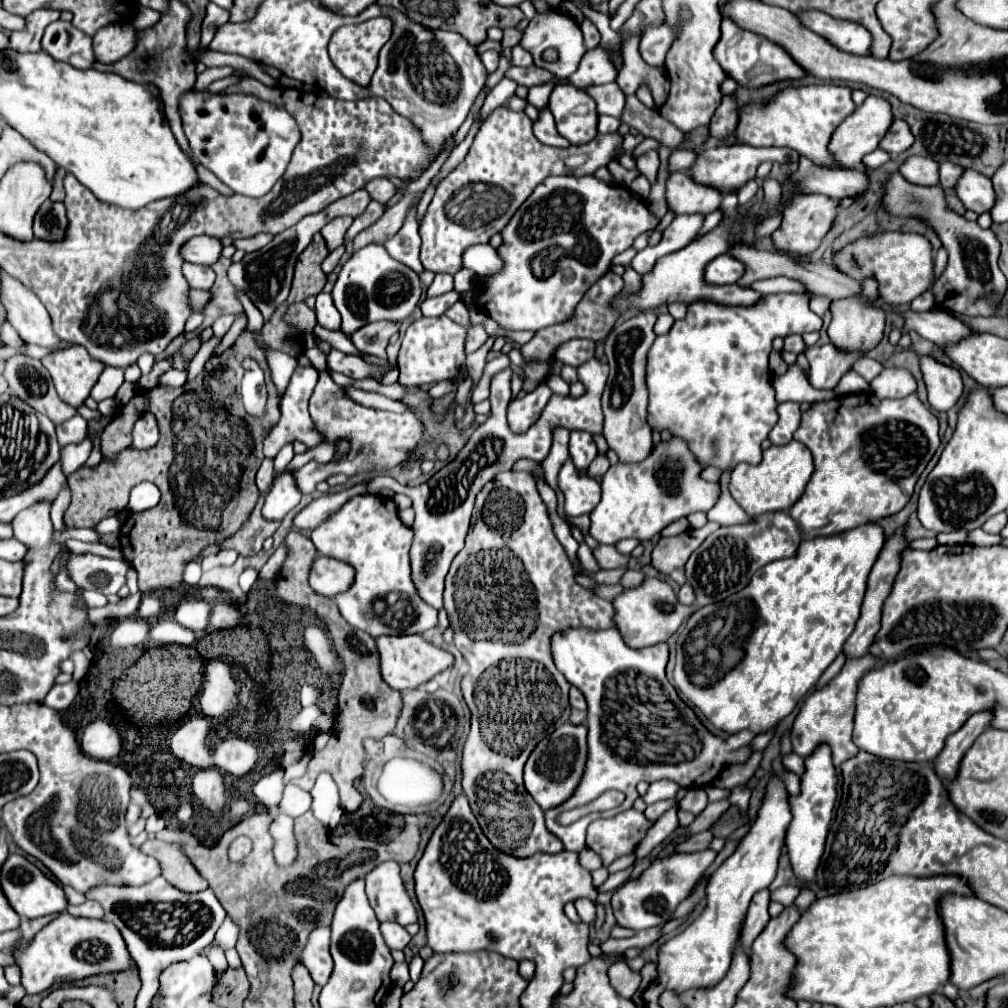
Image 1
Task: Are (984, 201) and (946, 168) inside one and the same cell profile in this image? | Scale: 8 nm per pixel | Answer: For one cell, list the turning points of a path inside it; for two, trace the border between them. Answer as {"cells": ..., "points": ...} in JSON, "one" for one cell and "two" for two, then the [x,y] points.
{"cells":"two","points":[[953,191],[956,188],[958,181],[961,180],[962,175],[965,173],[965,169]]}

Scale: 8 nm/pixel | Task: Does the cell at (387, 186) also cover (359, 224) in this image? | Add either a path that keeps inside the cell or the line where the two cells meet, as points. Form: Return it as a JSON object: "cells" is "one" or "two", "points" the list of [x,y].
{"cells":"two","points":[[373,200],[383,203],[386,206]]}

